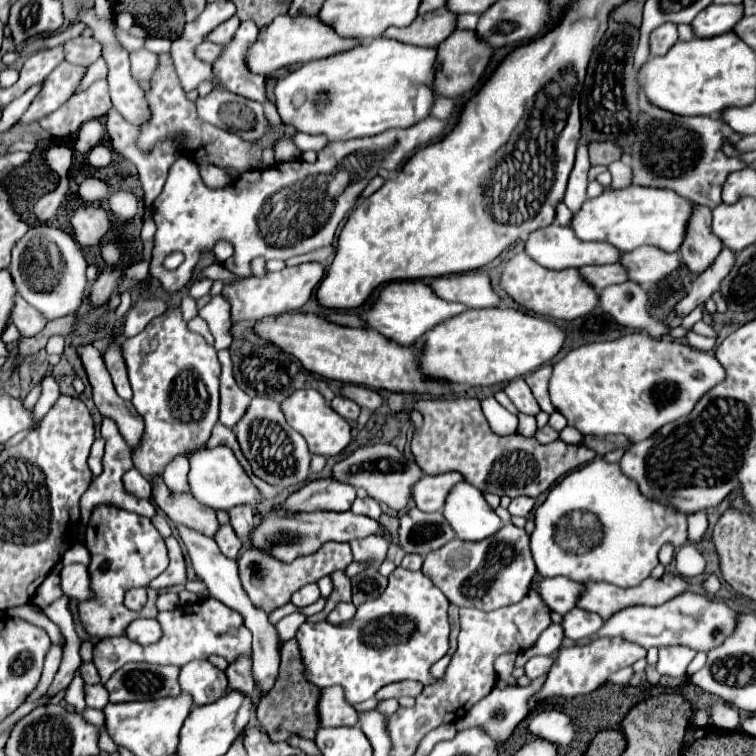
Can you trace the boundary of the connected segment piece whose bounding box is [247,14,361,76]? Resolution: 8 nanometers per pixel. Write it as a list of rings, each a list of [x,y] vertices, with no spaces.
[[[277,16],[265,34],[257,38],[257,42],[251,46],[247,54],[247,66],[251,72],[269,76],[279,68],[291,66],[291,64],[305,64],[309,60],[321,60],[327,56],[333,56],[341,50],[351,50],[353,46],[359,46],[359,38],[341,38],[335,34],[331,26],[325,26],[321,18],[315,16]]]

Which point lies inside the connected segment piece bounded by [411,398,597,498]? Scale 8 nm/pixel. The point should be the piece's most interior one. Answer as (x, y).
(455, 435)

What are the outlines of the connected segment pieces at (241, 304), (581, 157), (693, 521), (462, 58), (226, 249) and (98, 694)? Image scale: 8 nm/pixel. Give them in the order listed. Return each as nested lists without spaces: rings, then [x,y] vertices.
[[[319,262],[311,264],[301,264],[293,268],[283,268],[281,272],[267,274],[263,278],[247,278],[237,282],[237,284],[225,285],[222,294],[231,304],[231,320],[241,322],[241,320],[261,320],[267,316],[283,314],[283,312],[293,312],[299,310],[311,296],[313,288],[317,282],[323,278],[323,266]]]
[[[577,146],[577,156],[575,156],[575,166],[571,170],[571,176],[569,176],[569,184],[565,191],[563,202],[567,204],[567,208],[571,212],[577,212],[581,210],[581,204],[587,200],[587,172],[589,172],[591,164],[589,164],[589,158],[587,158],[587,146]]]
[[[707,512],[689,514],[687,522],[689,522],[689,542],[693,542],[693,544],[703,542],[703,536],[705,536],[707,526],[709,526],[709,522],[707,522]]]
[[[455,30],[445,42],[437,46],[437,50],[437,74],[433,86],[439,96],[447,98],[459,98],[473,92],[493,58],[493,48],[475,30]]]
[[[217,242],[215,244],[215,248],[213,248],[213,252],[215,252],[215,256],[217,256],[217,260],[221,262],[221,264],[225,264],[225,260],[227,258],[231,258],[231,254],[233,254],[233,248],[231,248],[231,244],[227,242]]]
[[[103,684],[99,686],[85,686],[85,700],[89,708],[103,710],[105,704],[109,704],[109,692],[105,690]]]

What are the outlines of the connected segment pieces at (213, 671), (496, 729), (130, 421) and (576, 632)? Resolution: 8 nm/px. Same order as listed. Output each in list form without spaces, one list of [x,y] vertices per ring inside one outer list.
[[[209,660],[185,664],[179,674],[179,684],[183,692],[193,696],[193,702],[197,706],[211,704],[229,690],[225,672],[213,666]]]
[[[531,684],[527,688],[521,686],[505,686],[493,688],[481,702],[477,702],[463,718],[455,722],[457,730],[483,726],[497,742],[505,742],[517,724],[525,718],[527,698],[533,694],[537,686]]]
[[[85,344],[85,346],[77,348],[77,356],[79,356],[79,360],[87,372],[89,384],[93,388],[93,400],[95,400],[97,410],[103,416],[111,418],[119,426],[127,444],[131,448],[135,448],[143,434],[143,418],[137,414],[131,401],[119,398],[119,394],[115,392],[111,376],[103,362],[103,354],[95,346]]]
[[[573,608],[569,614],[563,616],[563,630],[565,630],[565,636],[571,640],[583,640],[583,638],[595,636],[603,624],[605,620],[599,614],[593,614],[581,608]]]

